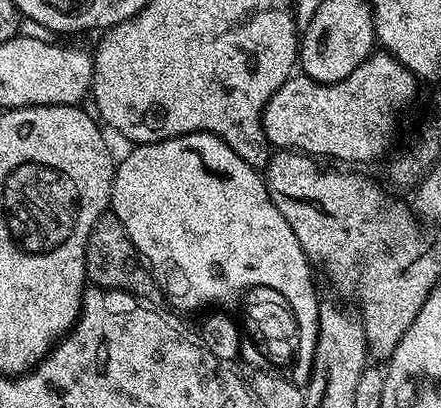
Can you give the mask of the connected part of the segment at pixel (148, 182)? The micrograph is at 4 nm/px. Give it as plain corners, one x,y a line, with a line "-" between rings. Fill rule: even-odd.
184,134
178,138
168,138
162,142
137,144
132,149
133,151
122,162
120,159
116,163
113,171
113,187
111,188
109,204
111,213
119,216
119,224
123,224
123,228
127,232
131,244
137,249
138,254
143,255
145,252
151,252
154,239
158,239
159,242
164,244
164,242
177,242
177,234
197,234
197,218
205,218
205,226
201,226
201,230
205,230
205,234
209,234
209,242
213,242
213,238
217,238
217,242
213,242
213,246
209,246
209,254
225,254
225,262
229,262
229,266
233,266
233,258
229,258
229,250
221,250
221,246
229,246
229,242
233,242
233,238
237,238
237,230
241,230
241,234
245,234
245,238
249,238
249,246
253,246
253,250
249,250
249,262
253,262
253,270
249,270
249,274
245,274
245,278
257,278
257,282
270,282
272,286
277,286
292,303
292,311
296,313
296,318
301,325
301,354
297,361
296,383
304,384
308,382
311,376
311,368
313,367
313,357
315,356
317,325
319,324
319,312
321,311
322,303
317,302
317,290
313,287
314,267
303,252
303,248
299,248
299,239
295,236
295,232
291,232
291,224
287,224
287,220
283,220
283,212
279,212
279,208
275,208
275,204
265,187
264,177
255,167
243,161
222,138
217,138
214,134

